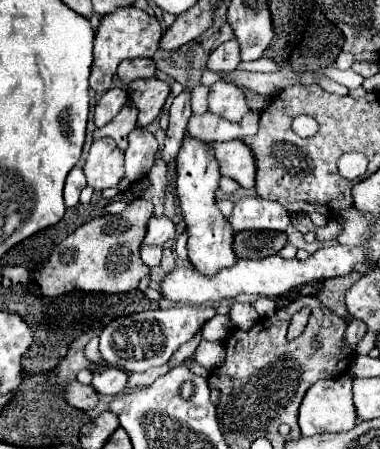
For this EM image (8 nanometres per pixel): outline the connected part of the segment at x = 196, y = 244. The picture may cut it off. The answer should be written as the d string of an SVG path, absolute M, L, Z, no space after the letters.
M186 137L184 149L180 149L180 157L176 163L178 163L176 191L178 191L180 207L184 213L184 223L186 223L186 233L188 233L188 257L192 265L204 275L212 275L224 267L232 267L236 263L236 255L232 249L234 229L216 205L220 171L218 171L218 163L214 159L210 145L200 143L194 137Z

